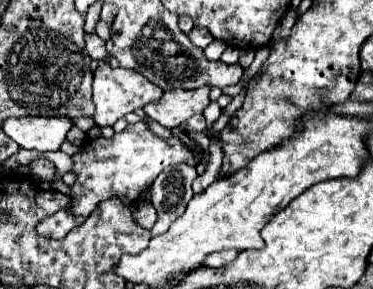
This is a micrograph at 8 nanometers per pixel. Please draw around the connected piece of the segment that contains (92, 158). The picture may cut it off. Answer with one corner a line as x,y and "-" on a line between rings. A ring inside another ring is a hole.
144,123
128,125
124,131
114,133
112,139
96,137
86,139
82,151
72,155
74,167
72,173
76,175
76,183
70,187
70,205
68,209
60,209
52,217
40,221
36,225
36,231
44,237
60,239
66,237
70,229
82,225
82,221
96,209
100,201
106,201
110,197
118,197
122,203
136,203
136,199
152,185
152,181
168,167
178,163
190,163
198,165
198,159
194,151
186,149
176,137
170,137
168,141
156,137

